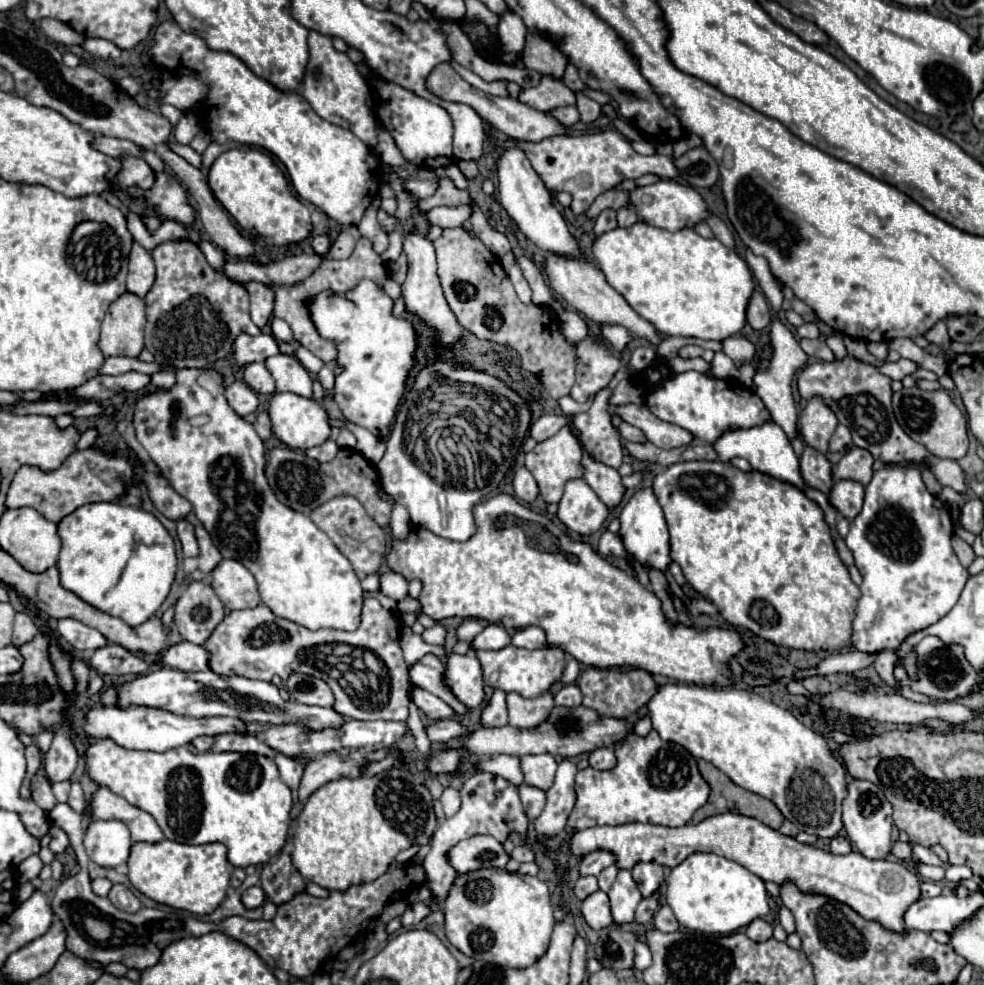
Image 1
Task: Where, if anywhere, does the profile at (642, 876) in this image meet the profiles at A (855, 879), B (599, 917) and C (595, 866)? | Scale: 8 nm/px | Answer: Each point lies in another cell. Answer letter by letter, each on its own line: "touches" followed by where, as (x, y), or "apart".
A: touches (650, 861)
B: apart
C: apart

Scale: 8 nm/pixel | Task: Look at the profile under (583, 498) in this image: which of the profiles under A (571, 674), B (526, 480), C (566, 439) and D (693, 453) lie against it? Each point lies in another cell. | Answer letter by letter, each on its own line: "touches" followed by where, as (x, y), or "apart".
A: apart
B: apart
C: touches (565, 484)
D: apart

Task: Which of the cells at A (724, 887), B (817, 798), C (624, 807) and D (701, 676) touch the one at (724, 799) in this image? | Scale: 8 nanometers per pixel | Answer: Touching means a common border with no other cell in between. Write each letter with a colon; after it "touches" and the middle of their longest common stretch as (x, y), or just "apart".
A: apart
B: touches (743, 787)
C: touches (709, 787)
D: apart

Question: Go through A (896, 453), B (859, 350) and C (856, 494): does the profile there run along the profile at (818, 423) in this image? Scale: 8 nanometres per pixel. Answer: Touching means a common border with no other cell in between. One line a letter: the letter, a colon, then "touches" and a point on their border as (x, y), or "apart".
A: touches (825, 405)
B: apart
C: apart

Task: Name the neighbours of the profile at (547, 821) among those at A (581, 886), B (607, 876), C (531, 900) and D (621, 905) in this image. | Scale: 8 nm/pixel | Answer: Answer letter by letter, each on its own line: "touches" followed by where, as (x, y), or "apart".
A: apart
B: apart
C: apart
D: apart

